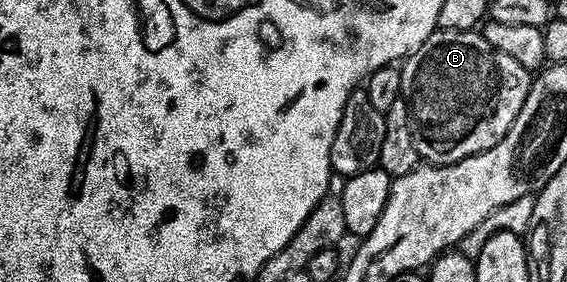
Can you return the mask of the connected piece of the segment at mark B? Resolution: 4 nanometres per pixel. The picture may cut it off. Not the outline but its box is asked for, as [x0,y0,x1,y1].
[401,29,531,165]

